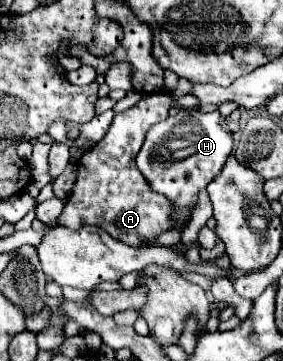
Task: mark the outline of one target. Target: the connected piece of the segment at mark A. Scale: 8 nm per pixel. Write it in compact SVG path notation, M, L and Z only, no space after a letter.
M167 92L143 94L141 100L129 110L115 114L111 128L91 150L87 150L77 162L77 180L71 196L59 216L59 224L65 228L81 228L85 224L99 226L113 238L129 244L141 246L143 240L155 238L169 228L171 204L165 196L155 194L147 180L139 174L135 166L135 156L145 140L145 132L151 124L161 122L171 108L171 96Z

